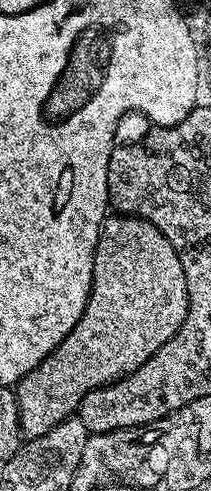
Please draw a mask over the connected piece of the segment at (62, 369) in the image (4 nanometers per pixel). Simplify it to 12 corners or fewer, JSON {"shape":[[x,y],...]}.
{"shape":[[107,216],[80,323],[16,386],[23,438],[144,367],[187,315],[176,247]]}

